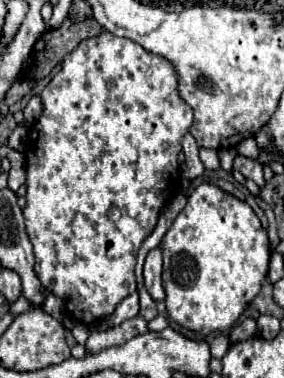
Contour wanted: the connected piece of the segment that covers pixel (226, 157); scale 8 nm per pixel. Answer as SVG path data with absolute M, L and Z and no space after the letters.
M228 148L228 150L220 150L218 156L220 156L220 166L222 166L226 172L230 172L230 170L232 170L232 162L234 162L234 158L238 156L238 152L236 152L234 148Z

